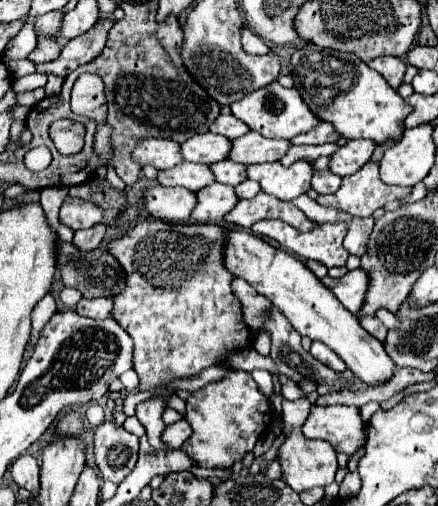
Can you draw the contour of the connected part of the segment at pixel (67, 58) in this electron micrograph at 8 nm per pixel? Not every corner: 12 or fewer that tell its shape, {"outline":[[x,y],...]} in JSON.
{"outline":[[101,18],[89,32],[73,38],[37,73],[65,78],[77,66],[95,60],[113,26]]}

